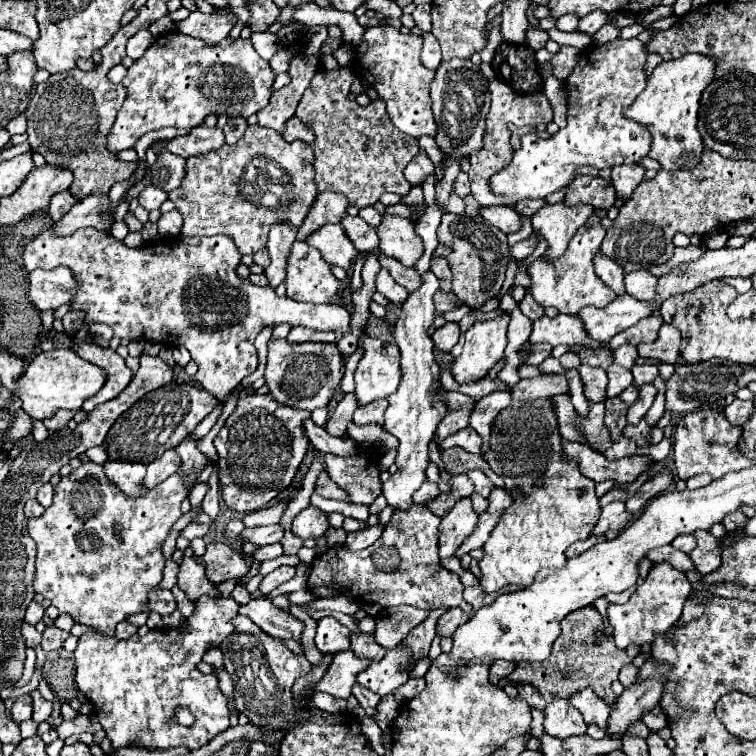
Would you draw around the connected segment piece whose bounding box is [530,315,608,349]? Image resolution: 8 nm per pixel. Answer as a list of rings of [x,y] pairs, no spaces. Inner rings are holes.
[[[546,315],[534,321],[530,343],[550,343],[550,345],[582,345],[582,347],[608,347],[606,343],[596,343],[588,339],[588,331],[584,331],[584,323],[580,323],[578,315],[558,315],[548,319]]]

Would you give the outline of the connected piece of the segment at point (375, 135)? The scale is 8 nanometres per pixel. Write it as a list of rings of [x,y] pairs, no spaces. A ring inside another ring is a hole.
[[[320,69],[314,77],[310,87],[304,91],[300,105],[296,109],[296,117],[304,119],[304,125],[308,125],[316,141],[312,143],[314,149],[314,167],[316,167],[316,185],[318,191],[340,191],[348,197],[350,203],[358,207],[368,207],[374,205],[382,193],[396,193],[400,197],[408,195],[412,185],[404,179],[404,167],[418,155],[418,139],[400,133],[392,121],[388,119],[388,111],[384,107],[384,101],[372,101],[368,107],[360,107],[354,99],[348,99],[350,93],[350,83],[354,81],[354,73],[346,69]]]

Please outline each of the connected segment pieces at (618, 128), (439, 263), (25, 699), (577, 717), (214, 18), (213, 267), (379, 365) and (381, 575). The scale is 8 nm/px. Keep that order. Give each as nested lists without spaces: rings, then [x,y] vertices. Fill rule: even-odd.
[[[616,39],[584,51],[580,63],[576,63],[572,75],[564,81],[568,91],[568,125],[550,139],[522,135],[522,147],[514,153],[512,163],[490,179],[494,195],[500,195],[504,205],[516,207],[518,201],[544,199],[566,187],[574,171],[582,165],[602,169],[640,161],[648,153],[652,137],[644,125],[626,119],[624,109],[630,107],[644,89],[646,57],[644,43],[638,39]]]
[[[432,259],[430,269],[432,269],[434,275],[440,277],[440,289],[450,291],[450,287],[452,287],[452,271],[448,267],[448,261],[446,259]]]
[[[22,695],[12,705],[12,719],[16,723],[22,723],[22,721],[26,721],[30,717],[32,717],[32,697],[30,695]]]
[[[554,699],[544,709],[544,733],[558,737],[558,739],[566,739],[572,735],[584,735],[586,723],[580,711],[576,711],[568,703],[568,699]]]
[[[194,11],[182,21],[174,21],[174,27],[180,33],[204,39],[208,45],[216,45],[218,41],[228,37],[228,33],[232,31],[236,21],[238,19],[232,13],[228,13],[228,15],[216,15],[216,13],[206,15],[206,13]]]
[[[92,227],[74,231],[72,235],[56,235],[52,229],[42,231],[24,249],[24,267],[28,271],[40,267],[66,265],[72,269],[78,281],[82,281],[72,309],[86,311],[86,323],[106,323],[112,327],[114,337],[128,341],[152,341],[164,347],[182,345],[190,351],[192,359],[198,363],[198,373],[194,381],[200,383],[216,399],[224,401],[226,395],[240,385],[258,367],[258,354],[254,339],[262,327],[268,323],[290,323],[302,325],[318,331],[350,331],[350,313],[340,305],[314,305],[300,303],[294,299],[278,297],[272,287],[258,287],[248,279],[236,275],[236,257],[242,257],[228,235],[214,237],[158,237],[148,241],[140,249],[126,247],[122,241],[114,239],[106,231],[96,231]]]
[[[368,335],[362,337],[364,357],[354,373],[356,401],[368,405],[378,397],[388,397],[398,389],[400,383],[400,351],[394,343],[382,343]]]
[[[412,505],[408,511],[396,511],[382,531],[382,537],[362,553],[352,553],[346,547],[332,547],[316,557],[308,577],[308,589],[316,597],[346,595],[362,603],[378,603],[382,607],[412,605],[418,609],[460,607],[472,611],[462,597],[464,585],[452,571],[440,567],[438,557],[438,525],[440,517],[424,505]],[[368,561],[372,565],[368,565]]]

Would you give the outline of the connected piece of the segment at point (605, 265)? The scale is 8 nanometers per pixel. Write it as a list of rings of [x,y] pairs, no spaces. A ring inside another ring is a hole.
[[[598,251],[598,255],[594,255],[594,271],[596,275],[616,291],[616,295],[624,295],[626,289],[624,289],[624,271],[622,267],[612,261],[610,257],[602,255],[602,251]]]

